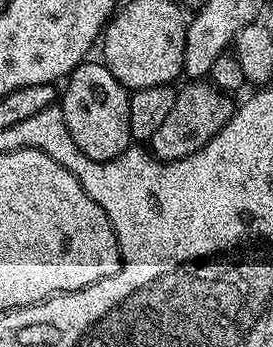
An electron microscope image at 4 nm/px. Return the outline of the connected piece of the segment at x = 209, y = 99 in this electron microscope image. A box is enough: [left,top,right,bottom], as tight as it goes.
[150,81,234,163]

